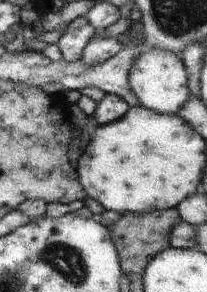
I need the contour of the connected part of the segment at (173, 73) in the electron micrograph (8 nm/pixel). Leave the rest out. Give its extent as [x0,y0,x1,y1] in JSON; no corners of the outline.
[128,48,188,114]

